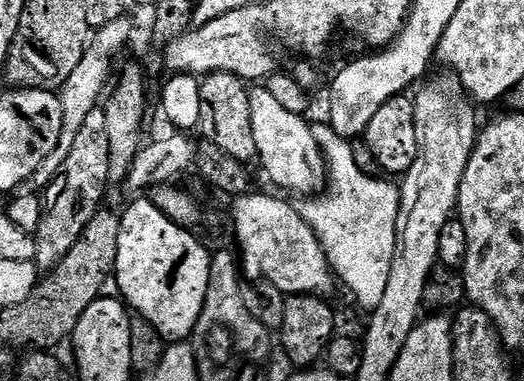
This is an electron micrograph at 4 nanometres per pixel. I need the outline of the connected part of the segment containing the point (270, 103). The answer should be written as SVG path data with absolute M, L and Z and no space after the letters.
M266 89L253 90L249 97L253 114L254 140L257 141L258 163L280 187L297 191L300 197L312 197L326 187L326 164L320 142L312 132L313 124L303 115L295 115L282 109Z

